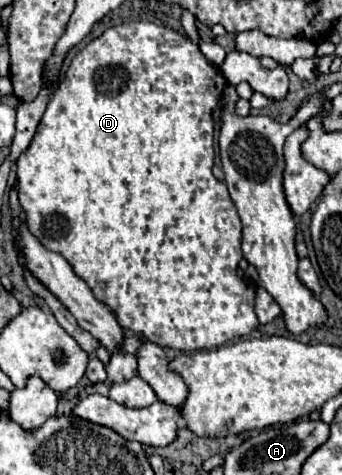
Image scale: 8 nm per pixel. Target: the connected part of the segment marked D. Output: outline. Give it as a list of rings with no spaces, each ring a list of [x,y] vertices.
[[[130,21],[106,29],[100,37],[92,39],[68,65],[58,89],[48,101],[48,107],[40,119],[34,139],[28,149],[18,157],[18,193],[20,205],[26,213],[28,231],[50,251],[60,253],[74,269],[74,273],[88,283],[94,297],[114,309],[124,329],[144,335],[148,341],[160,347],[174,347],[178,351],[214,349],[228,341],[250,335],[258,327],[254,315],[256,289],[250,287],[242,277],[236,275],[238,261],[242,259],[240,237],[242,223],[236,207],[222,181],[212,175],[214,165],[214,121],[212,111],[220,109],[222,91],[226,79],[220,71],[206,61],[200,49],[170,27],[156,23]]]

